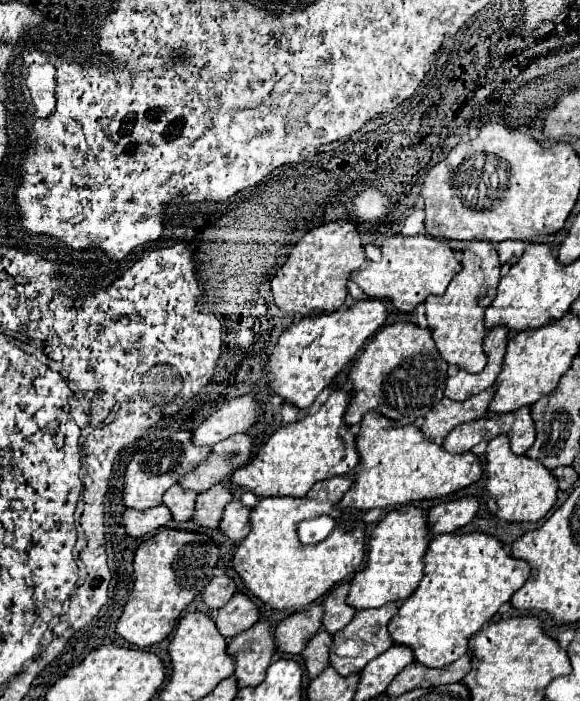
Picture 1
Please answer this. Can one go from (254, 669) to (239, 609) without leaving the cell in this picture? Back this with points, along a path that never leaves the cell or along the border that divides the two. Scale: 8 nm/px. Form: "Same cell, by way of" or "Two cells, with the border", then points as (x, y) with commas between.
Two cells, with the border (227, 641), (254, 626), (256, 622), (259, 622), (259, 619)

